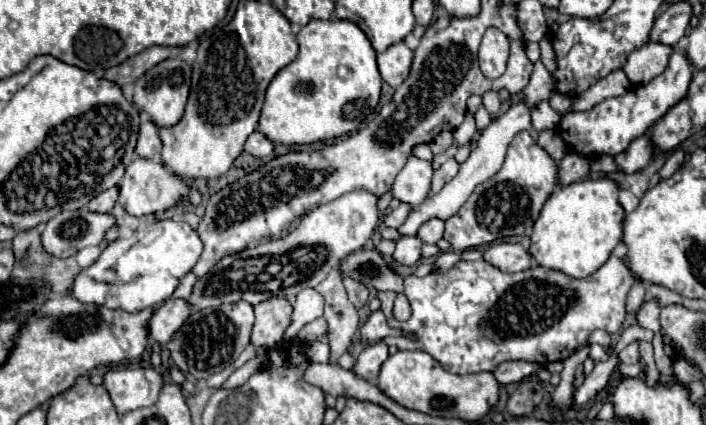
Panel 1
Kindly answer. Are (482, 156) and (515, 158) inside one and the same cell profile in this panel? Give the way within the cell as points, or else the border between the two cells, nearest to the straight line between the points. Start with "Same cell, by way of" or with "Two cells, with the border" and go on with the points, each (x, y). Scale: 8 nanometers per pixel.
Two cells, with the border (470, 194), (474, 192), (478, 184), (482, 184), (482, 182), (494, 176), (502, 168), (508, 146), (514, 139), (514, 136), (524, 130), (532, 132)

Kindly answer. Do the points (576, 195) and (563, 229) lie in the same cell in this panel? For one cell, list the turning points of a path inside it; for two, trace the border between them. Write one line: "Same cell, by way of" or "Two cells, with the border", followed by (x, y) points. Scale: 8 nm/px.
Same cell, by way of (567, 212)

